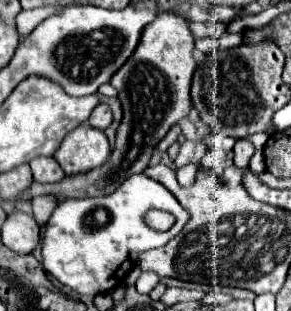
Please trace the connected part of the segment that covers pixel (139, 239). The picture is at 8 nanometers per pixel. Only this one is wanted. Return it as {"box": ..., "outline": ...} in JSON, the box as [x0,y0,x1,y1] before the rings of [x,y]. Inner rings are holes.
{"box":[41,174,189,294],"outline":[[[135,174],[109,196],[63,200],[55,206],[41,244],[43,268],[63,286],[79,294],[107,294],[117,288],[117,284],[123,284],[129,270],[137,264],[139,252],[165,246],[181,232],[187,220],[189,212],[163,184],[145,174]],[[151,208],[171,212],[177,218],[175,226],[163,234],[153,234],[153,230],[143,222],[145,212]]]}

